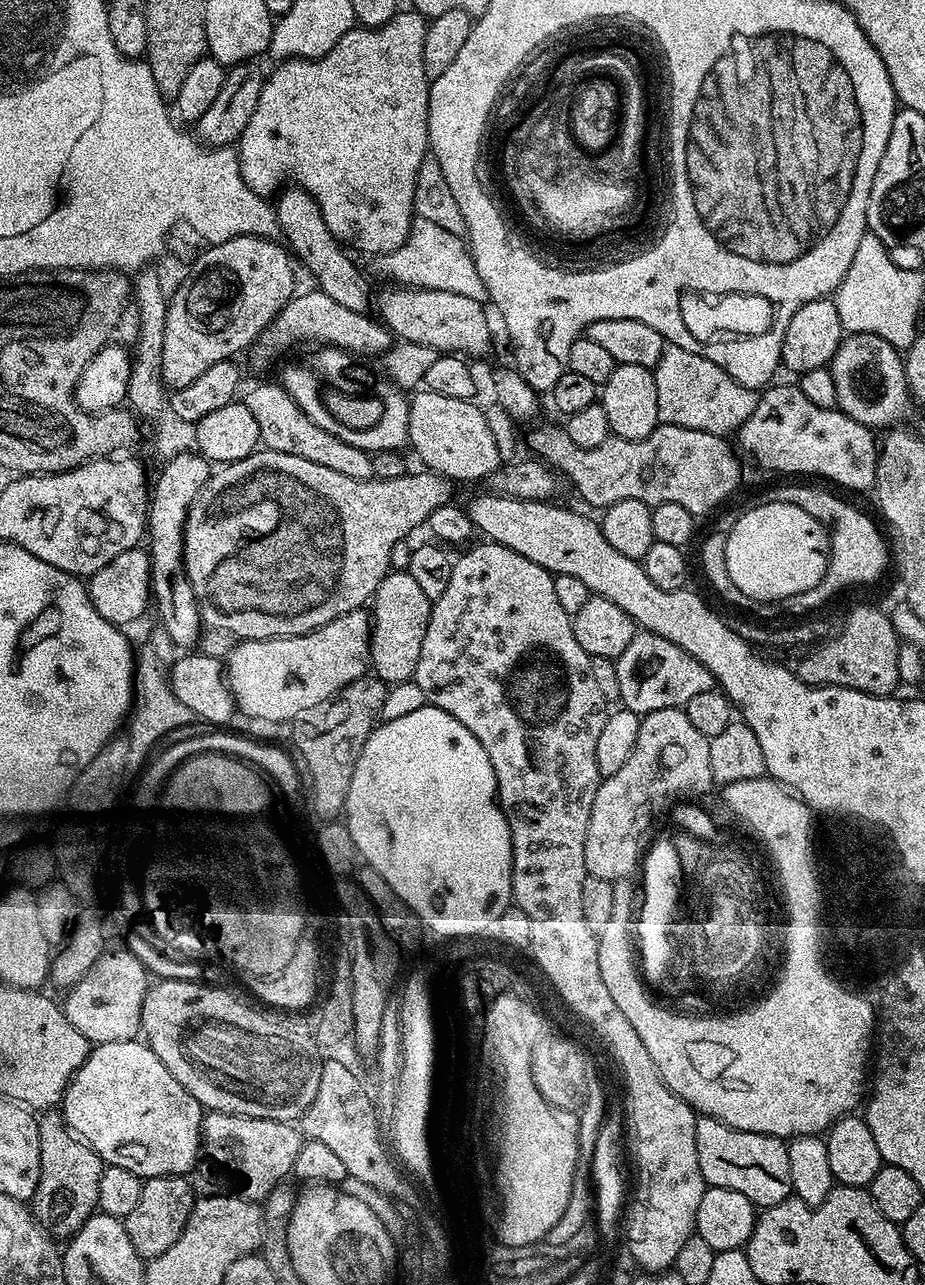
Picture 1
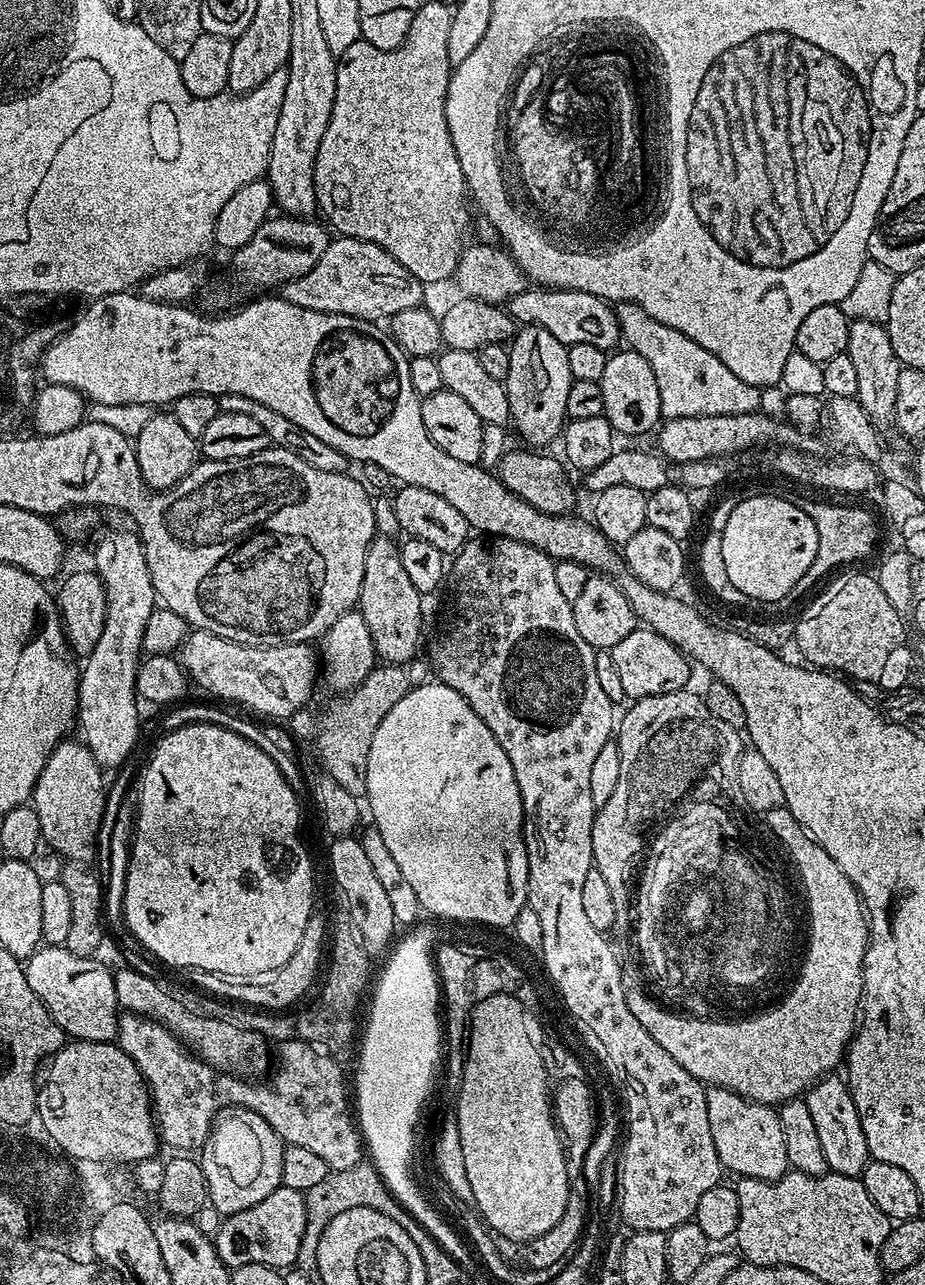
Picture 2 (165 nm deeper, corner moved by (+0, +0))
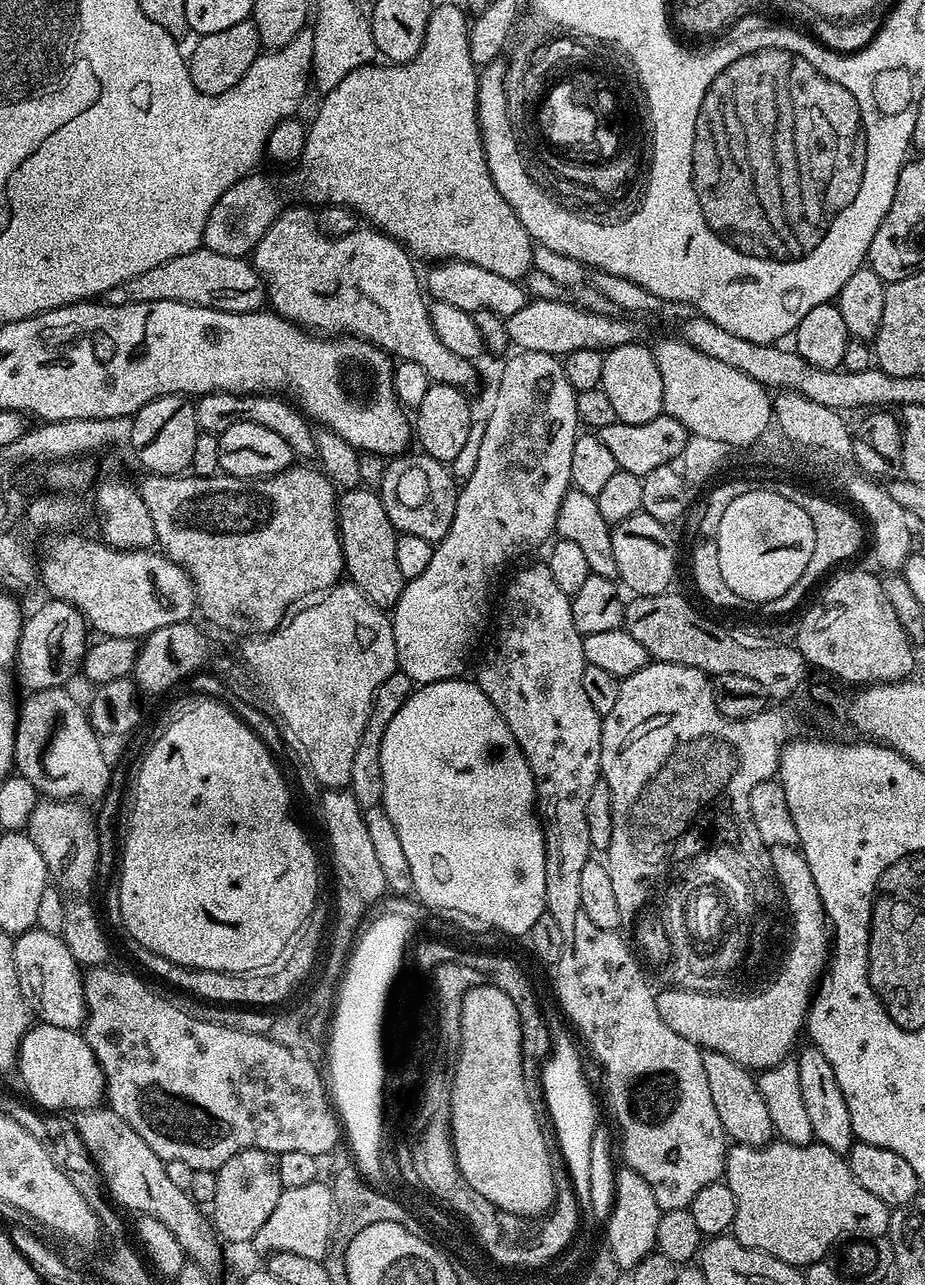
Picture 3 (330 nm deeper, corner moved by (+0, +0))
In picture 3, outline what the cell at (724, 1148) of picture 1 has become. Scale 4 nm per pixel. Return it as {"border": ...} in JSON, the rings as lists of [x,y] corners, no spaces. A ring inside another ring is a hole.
{"border":[[[704,1052],[706,1066],[706,1083],[710,1085],[710,1098],[714,1098],[714,1106],[718,1110],[718,1118],[722,1118],[724,1135],[729,1141],[737,1144],[749,1144],[759,1148],[773,1139],[770,1113],[766,1110],[766,1102],[756,1085],[756,1076],[738,1062],[726,1058],[726,1054]]]}

